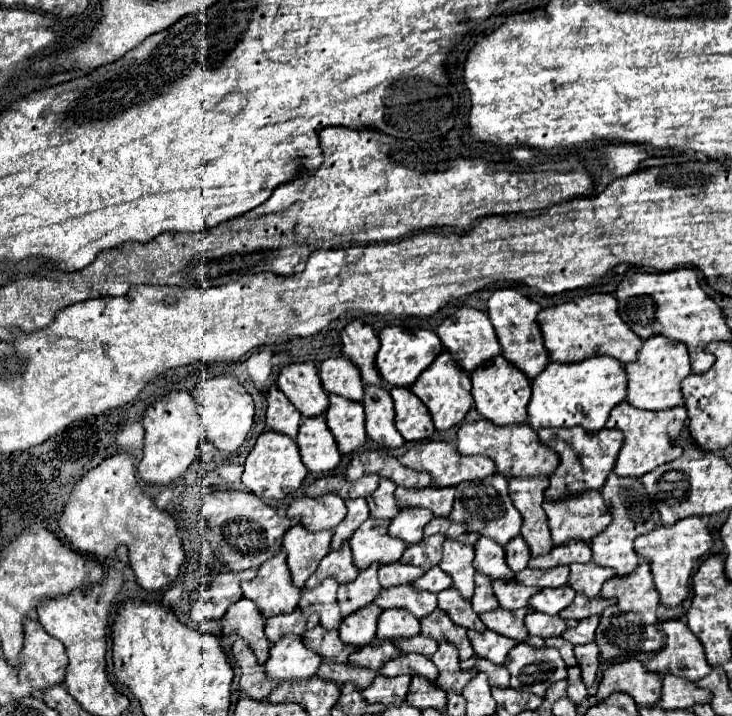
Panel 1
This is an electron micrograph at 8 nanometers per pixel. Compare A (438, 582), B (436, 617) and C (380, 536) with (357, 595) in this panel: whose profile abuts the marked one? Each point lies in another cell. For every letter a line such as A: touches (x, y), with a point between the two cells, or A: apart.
A: apart
B: apart
C: touches (369, 565)

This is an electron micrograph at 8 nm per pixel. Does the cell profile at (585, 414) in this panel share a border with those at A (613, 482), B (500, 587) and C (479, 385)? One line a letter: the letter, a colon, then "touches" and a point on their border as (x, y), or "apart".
A: apart
B: apart
C: touches (529, 401)

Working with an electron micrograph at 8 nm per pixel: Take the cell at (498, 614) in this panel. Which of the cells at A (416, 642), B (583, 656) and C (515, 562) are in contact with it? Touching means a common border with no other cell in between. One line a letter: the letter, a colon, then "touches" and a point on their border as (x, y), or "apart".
A: apart
B: apart
C: apart

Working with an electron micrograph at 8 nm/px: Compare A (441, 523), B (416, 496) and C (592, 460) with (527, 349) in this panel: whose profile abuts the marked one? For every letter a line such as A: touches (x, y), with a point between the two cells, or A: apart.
A: apart
B: apart
C: apart

